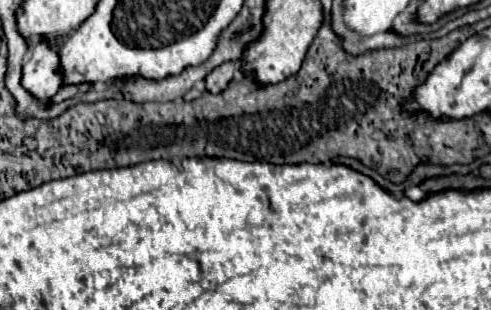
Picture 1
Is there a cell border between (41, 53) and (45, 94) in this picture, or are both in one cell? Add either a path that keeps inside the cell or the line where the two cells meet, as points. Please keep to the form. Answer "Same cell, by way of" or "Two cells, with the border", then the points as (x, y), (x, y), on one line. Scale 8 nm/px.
Same cell, by way of (47, 58)

